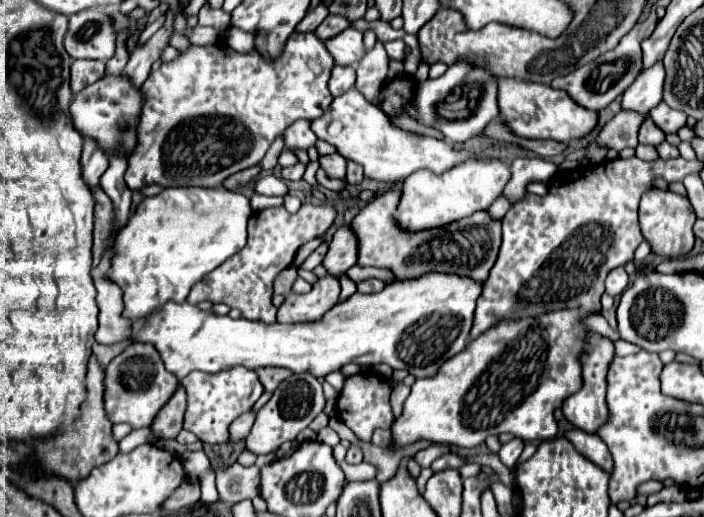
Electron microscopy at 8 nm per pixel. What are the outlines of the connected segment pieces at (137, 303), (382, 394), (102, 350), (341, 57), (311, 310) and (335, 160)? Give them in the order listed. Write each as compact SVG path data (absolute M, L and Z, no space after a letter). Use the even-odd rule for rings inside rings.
M169 187L155 197L145 197L139 203L137 211L129 217L129 223L121 229L121 233L117 233L117 253L109 271L109 277L117 281L117 285L123 289L125 317L141 319L167 301L183 303L195 283L199 283L207 273L217 269L225 259L235 255L245 245L247 221L251 213L253 209L249 205L249 199L225 187Z
M357 373L345 381L345 387L339 395L339 401L337 401L339 419L357 435L359 441L371 441L371 435L377 427L389 429L393 425L389 395L391 395L391 387L385 379L381 379L377 375Z
M127 341L127 343L119 343L119 345L111 345L111 347L105 347L105 345L99 347L99 345L95 343L95 345L93 345L93 353L99 357L97 361L101 363L101 371L105 371L105 367L111 363L111 359L113 359L115 355L119 355L127 345L129 345L129 341Z
M345 29L337 37L325 41L325 45L337 65L353 65L365 55L363 33L359 29Z
M333 275L319 279L305 295L289 293L277 311L277 323L299 323L321 319L339 301L339 281Z
M333 153L333 155L327 155L327 157L321 157L319 159L319 165L321 169L329 175L329 177L335 177L335 179L343 179L345 181L345 167L347 167L347 161Z

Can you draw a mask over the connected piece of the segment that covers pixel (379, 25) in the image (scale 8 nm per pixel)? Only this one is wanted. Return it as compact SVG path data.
M371 21L371 23L365 23L365 27L369 27L369 29L375 29L377 37L379 37L381 41L393 41L393 39L405 37L403 29L395 31L395 29L393 29L389 23L385 23L385 21Z

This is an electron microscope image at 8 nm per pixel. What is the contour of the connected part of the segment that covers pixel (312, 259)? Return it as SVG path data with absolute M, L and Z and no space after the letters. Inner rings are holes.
M323 243L323 245L319 245L305 261L303 261L303 265L301 265L301 269L307 269L307 271L313 271L317 265L321 265L321 261L323 261L323 257L325 257L325 253L327 253L327 245Z

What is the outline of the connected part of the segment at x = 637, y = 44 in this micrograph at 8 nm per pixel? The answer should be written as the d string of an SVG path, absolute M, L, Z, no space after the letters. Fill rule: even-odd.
M651 11L651 15L643 23L637 23L631 29L631 33L619 41L619 45L615 49L611 49L605 55L601 55L599 59L583 65L581 69L575 69L569 75L553 79L551 87L565 89L575 103L581 103L587 109L599 111L599 109L607 107L611 101L615 101L619 95L623 95L627 91L627 87L629 87L629 83L633 83L633 79L637 79L637 75L641 71L641 41L653 33L655 23L657 23L657 17Z

